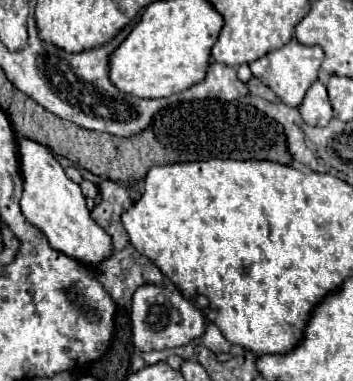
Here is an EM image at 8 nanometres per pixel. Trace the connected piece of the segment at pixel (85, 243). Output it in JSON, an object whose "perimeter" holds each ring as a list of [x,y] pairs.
{"perimeter":[[[26,138],[20,140],[20,170],[24,178],[24,192],[20,198],[22,214],[28,222],[44,232],[54,250],[86,266],[100,266],[114,254],[112,238],[90,218],[80,186],[66,178],[62,166],[46,146]]]}

